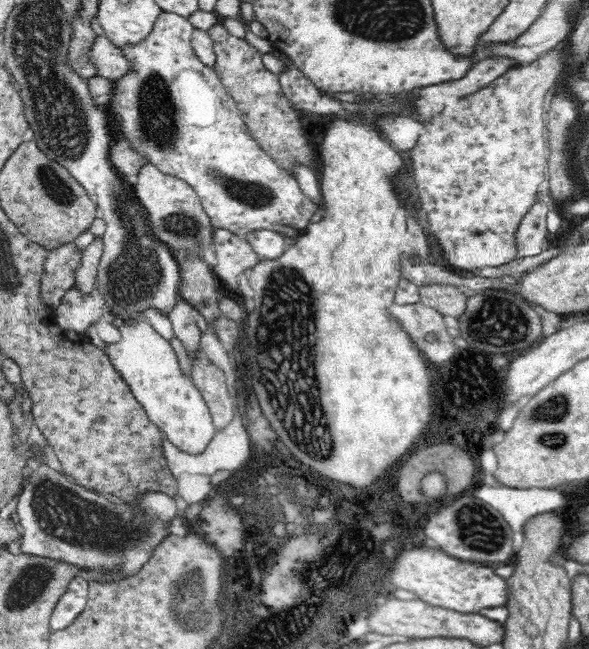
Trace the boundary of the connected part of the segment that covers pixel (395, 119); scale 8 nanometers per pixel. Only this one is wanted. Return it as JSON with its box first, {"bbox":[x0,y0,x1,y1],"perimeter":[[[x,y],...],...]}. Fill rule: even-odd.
{"bbox":[380,116,425,152],"perimeter":[[[390,116],[388,119],[382,119],[380,127],[393,147],[402,152],[410,152],[418,144],[418,138],[425,128],[420,120],[416,121],[405,116]]]}

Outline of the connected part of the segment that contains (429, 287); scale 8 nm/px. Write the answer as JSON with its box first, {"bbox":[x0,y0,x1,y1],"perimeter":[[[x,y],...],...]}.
{"bbox":[419,284,467,317],"perimeter":[[[424,284],[419,286],[419,302],[432,307],[443,316],[457,317],[466,308],[467,296],[448,284]]]}

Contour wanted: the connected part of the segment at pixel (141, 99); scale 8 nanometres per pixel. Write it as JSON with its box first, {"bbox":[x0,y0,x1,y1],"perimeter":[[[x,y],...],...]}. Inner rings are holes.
{"bbox":[105,11,317,238],"perimeter":[[[160,11],[146,37],[118,46],[119,54],[127,60],[127,71],[115,77],[110,102],[105,104],[114,138],[127,143],[132,152],[162,175],[173,176],[192,188],[214,227],[238,236],[264,229],[298,238],[311,226],[308,219],[317,206],[302,194],[296,178],[278,169],[251,138],[234,99],[226,92],[215,69],[196,56],[191,45],[192,32],[194,26],[186,17]]]}

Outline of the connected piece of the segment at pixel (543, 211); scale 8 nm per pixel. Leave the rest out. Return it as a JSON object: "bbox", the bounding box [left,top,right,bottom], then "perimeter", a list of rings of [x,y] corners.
{"bbox":[513,201,551,258],"perimeter":[[[538,201],[522,216],[513,232],[516,258],[533,257],[548,246],[546,215],[551,208],[544,201]]]}

